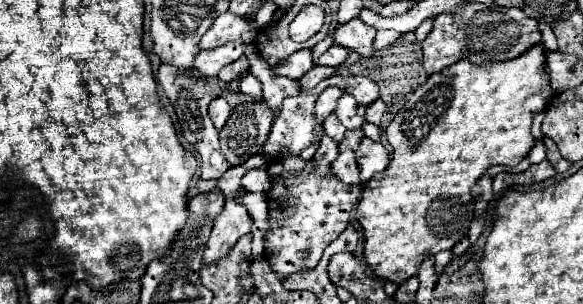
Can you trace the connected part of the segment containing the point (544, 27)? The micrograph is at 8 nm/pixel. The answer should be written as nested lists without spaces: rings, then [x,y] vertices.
[[[538,19],[538,25],[540,25],[540,31],[542,31],[542,43],[546,45],[546,49],[548,51],[556,51],[558,47],[556,47],[556,37],[552,33],[552,27],[542,19]]]

